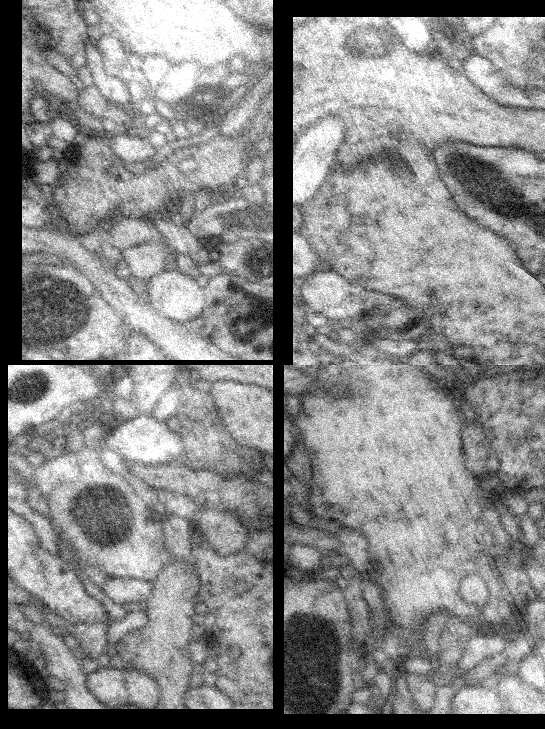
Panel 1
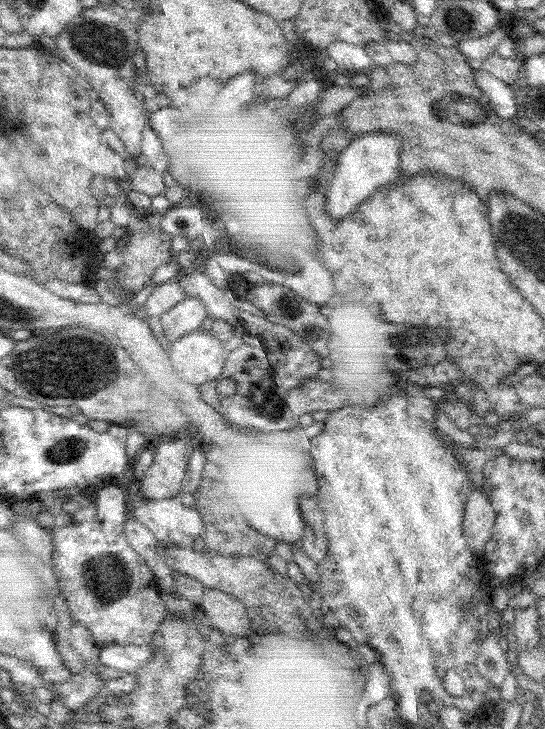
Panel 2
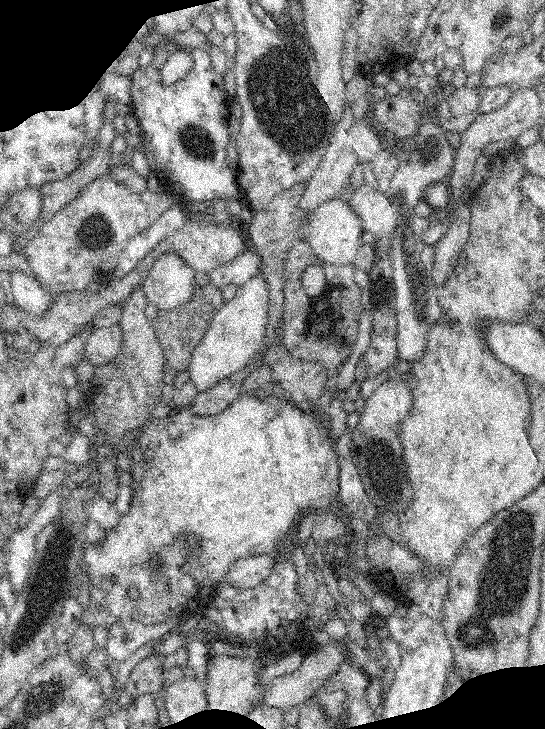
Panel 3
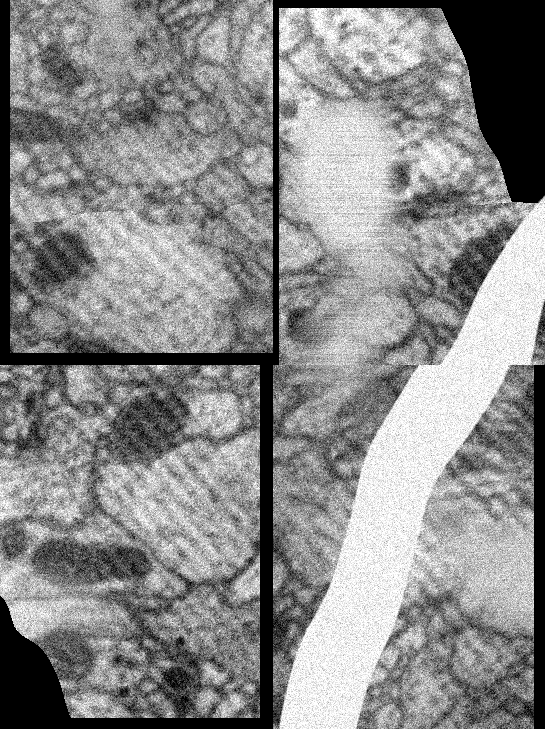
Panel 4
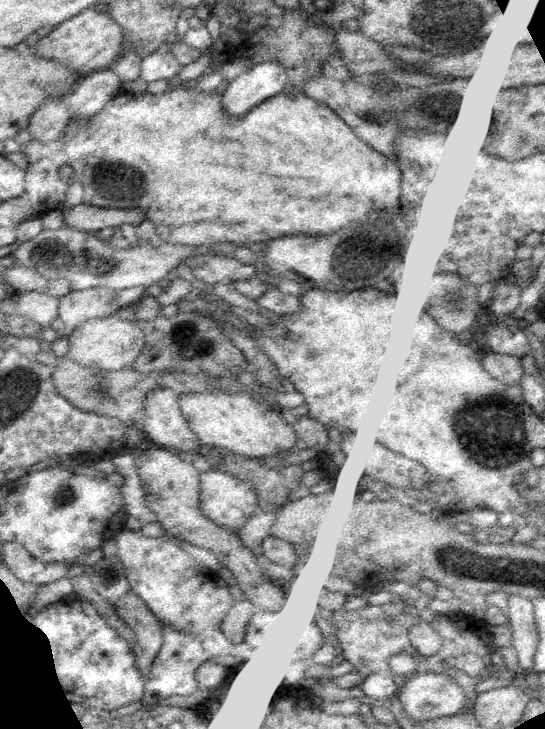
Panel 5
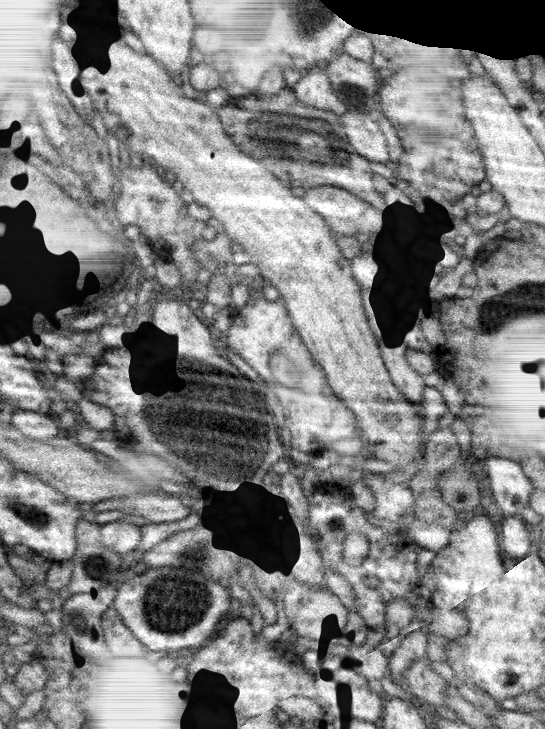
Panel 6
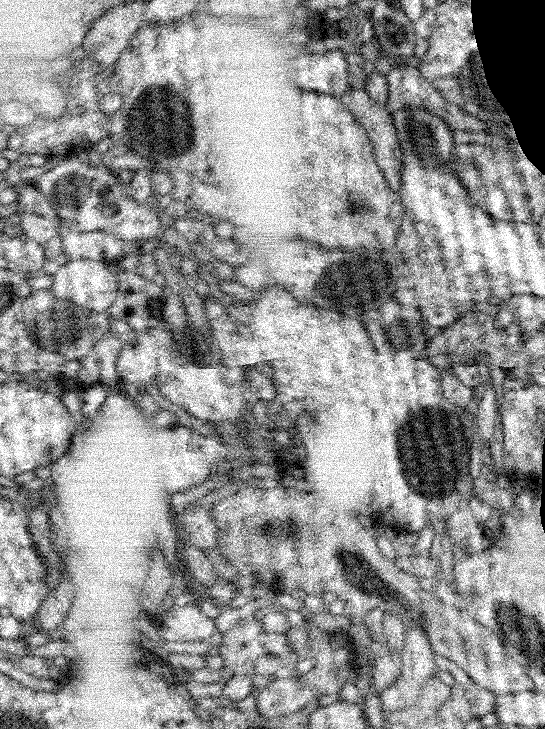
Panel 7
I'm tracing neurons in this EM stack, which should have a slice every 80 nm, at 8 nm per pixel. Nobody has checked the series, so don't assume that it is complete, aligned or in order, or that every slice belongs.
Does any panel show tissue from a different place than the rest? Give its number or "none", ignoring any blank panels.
6

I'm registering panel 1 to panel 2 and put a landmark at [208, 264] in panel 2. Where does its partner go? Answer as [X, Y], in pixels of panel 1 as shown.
[167, 197]

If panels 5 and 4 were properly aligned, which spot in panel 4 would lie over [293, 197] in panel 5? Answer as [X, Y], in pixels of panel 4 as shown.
[211, 485]

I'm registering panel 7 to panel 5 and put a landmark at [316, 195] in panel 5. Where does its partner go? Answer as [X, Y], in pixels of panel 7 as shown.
[324, 215]

